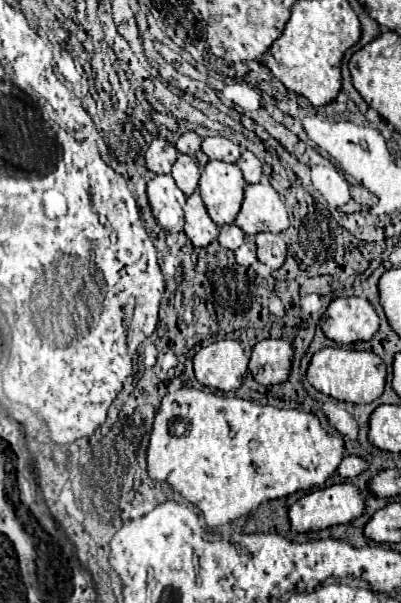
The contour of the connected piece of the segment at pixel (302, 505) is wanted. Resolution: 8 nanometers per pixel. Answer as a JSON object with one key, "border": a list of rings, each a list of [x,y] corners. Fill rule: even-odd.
{"border":[[[344,482],[344,484],[336,484],[330,488],[322,488],[322,490],[314,490],[306,496],[302,496],[290,510],[288,510],[288,518],[290,518],[290,526],[294,532],[310,532],[310,530],[324,530],[336,524],[348,524],[356,518],[360,518],[364,514],[364,496],[360,494],[360,488],[354,486],[352,482]]]}

